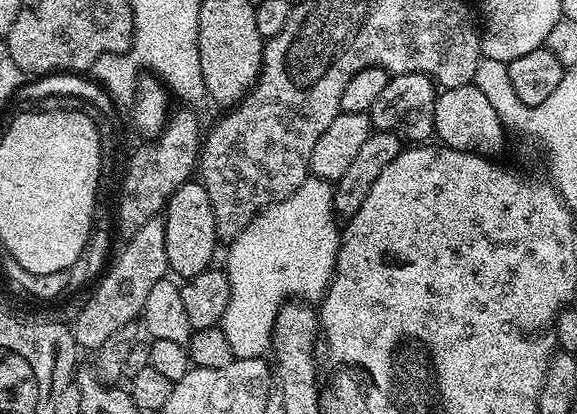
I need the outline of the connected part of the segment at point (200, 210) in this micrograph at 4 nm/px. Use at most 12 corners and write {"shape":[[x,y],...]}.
{"shape":[[200,181],[164,209],[169,271],[210,270],[217,251],[211,197]]}

